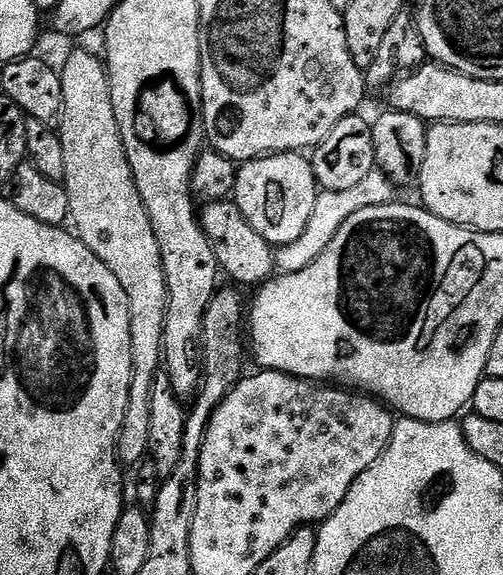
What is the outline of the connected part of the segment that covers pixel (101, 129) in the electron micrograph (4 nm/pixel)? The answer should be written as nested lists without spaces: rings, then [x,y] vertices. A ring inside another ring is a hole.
[[[78,49],[66,61],[66,66],[61,66],[62,86],[64,87],[64,107],[62,108],[62,120],[60,122],[60,136],[62,146],[64,147],[64,167],[66,168],[66,176],[64,184],[68,195],[70,196],[70,216],[72,218],[73,228],[76,230],[77,236],[92,250],[99,259],[110,268],[112,275],[116,275],[116,279],[120,279],[120,283],[124,287],[124,291],[128,295],[128,303],[130,304],[130,326],[132,327],[132,367],[134,374],[132,375],[132,387],[130,388],[130,398],[128,399],[128,407],[124,415],[124,423],[122,431],[118,435],[116,442],[116,456],[123,466],[138,465],[142,460],[147,460],[150,452],[150,432],[152,431],[152,383],[157,379],[160,370],[164,365],[164,354],[162,352],[162,340],[164,339],[164,323],[166,322],[166,300],[168,299],[168,287],[166,286],[166,276],[164,275],[164,267],[162,266],[162,256],[160,255],[160,243],[154,234],[154,224],[150,222],[150,216],[146,210],[146,205],[142,202],[142,196],[138,190],[138,184],[134,182],[134,172],[130,166],[130,160],[126,154],[126,148],[122,142],[120,135],[120,127],[116,119],[116,111],[112,105],[112,91],[110,90],[110,74],[107,66],[104,64],[103,58],[98,57],[94,53],[89,53],[86,49]]]

